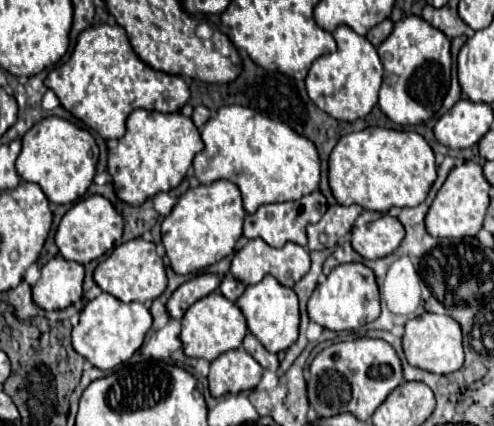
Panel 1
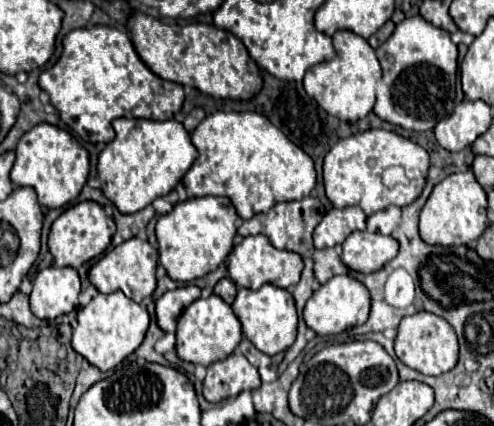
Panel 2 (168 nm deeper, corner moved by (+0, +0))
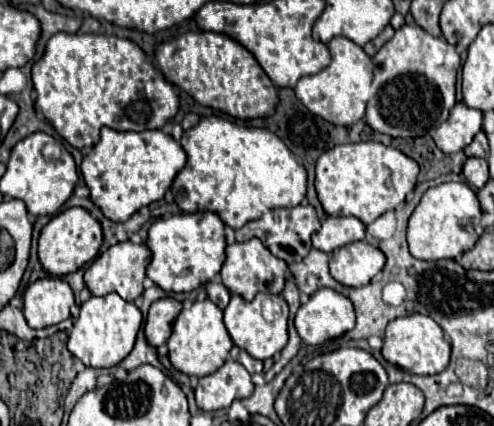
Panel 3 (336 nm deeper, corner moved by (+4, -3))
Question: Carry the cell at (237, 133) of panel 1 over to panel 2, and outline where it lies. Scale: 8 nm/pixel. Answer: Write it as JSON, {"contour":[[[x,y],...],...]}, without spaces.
{"contour":[[[216,111],[192,131],[192,143],[200,155],[184,175],[188,197],[228,197],[242,219],[264,213],[280,201],[308,197],[316,185],[316,169],[310,155],[260,113]]]}

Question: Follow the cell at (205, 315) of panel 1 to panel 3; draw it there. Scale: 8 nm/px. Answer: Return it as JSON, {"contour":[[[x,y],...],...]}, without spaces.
{"contour":[[[206,298],[204,302],[188,304],[178,314],[172,336],[168,340],[168,358],[170,358],[172,366],[176,370],[180,370],[182,374],[202,378],[202,376],[216,372],[224,364],[230,348],[232,348],[232,340],[222,322],[222,310],[214,302],[208,302],[208,298]]]}

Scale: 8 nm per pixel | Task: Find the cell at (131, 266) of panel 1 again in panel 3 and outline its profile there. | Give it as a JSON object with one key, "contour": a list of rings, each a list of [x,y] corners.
{"contour":[[[130,240],[118,242],[90,264],[90,268],[84,272],[84,282],[92,292],[92,296],[106,296],[110,292],[118,292],[124,300],[134,302],[144,292],[142,282],[146,278],[146,268],[150,260],[152,260],[152,254],[144,244],[132,244]]]}

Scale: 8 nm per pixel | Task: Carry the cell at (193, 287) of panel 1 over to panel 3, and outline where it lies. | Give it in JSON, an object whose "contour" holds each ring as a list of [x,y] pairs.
{"contour":[[[174,298],[156,300],[150,306],[150,312],[148,312],[148,318],[144,324],[144,336],[150,346],[158,348],[168,342],[168,338],[172,334],[174,318],[180,314],[180,310],[182,310],[182,304]]]}

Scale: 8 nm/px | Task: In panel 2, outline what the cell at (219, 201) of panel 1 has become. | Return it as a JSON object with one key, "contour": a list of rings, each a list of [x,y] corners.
{"contour":[[[192,197],[182,203],[176,203],[174,209],[162,215],[156,223],[158,237],[158,253],[160,263],[166,273],[174,281],[194,281],[210,271],[214,271],[220,263],[226,261],[234,247],[238,213],[228,197]]]}

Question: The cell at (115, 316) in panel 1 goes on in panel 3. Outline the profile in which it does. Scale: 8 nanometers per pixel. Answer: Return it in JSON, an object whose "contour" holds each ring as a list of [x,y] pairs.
{"contour":[[[116,292],[102,298],[92,296],[88,302],[80,306],[80,314],[68,338],[68,350],[76,358],[80,358],[86,366],[110,368],[120,364],[130,354],[140,326],[142,326],[140,310],[132,302],[122,300]]]}

